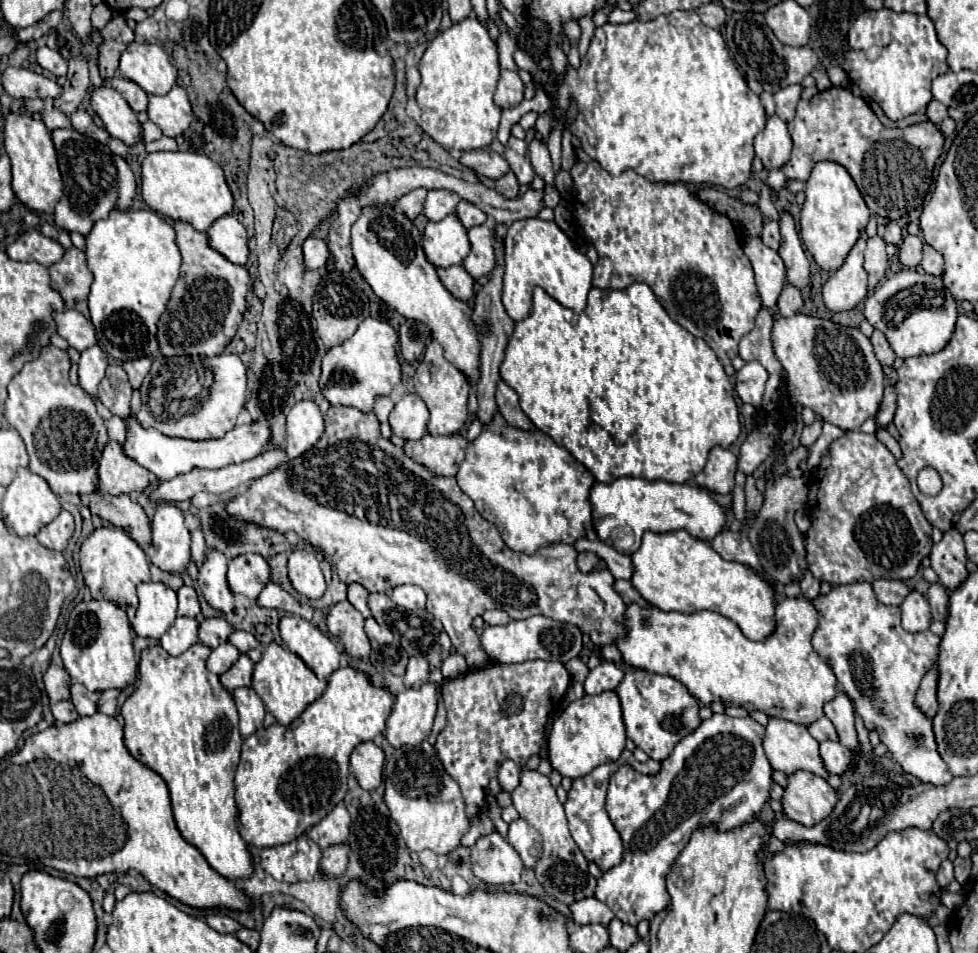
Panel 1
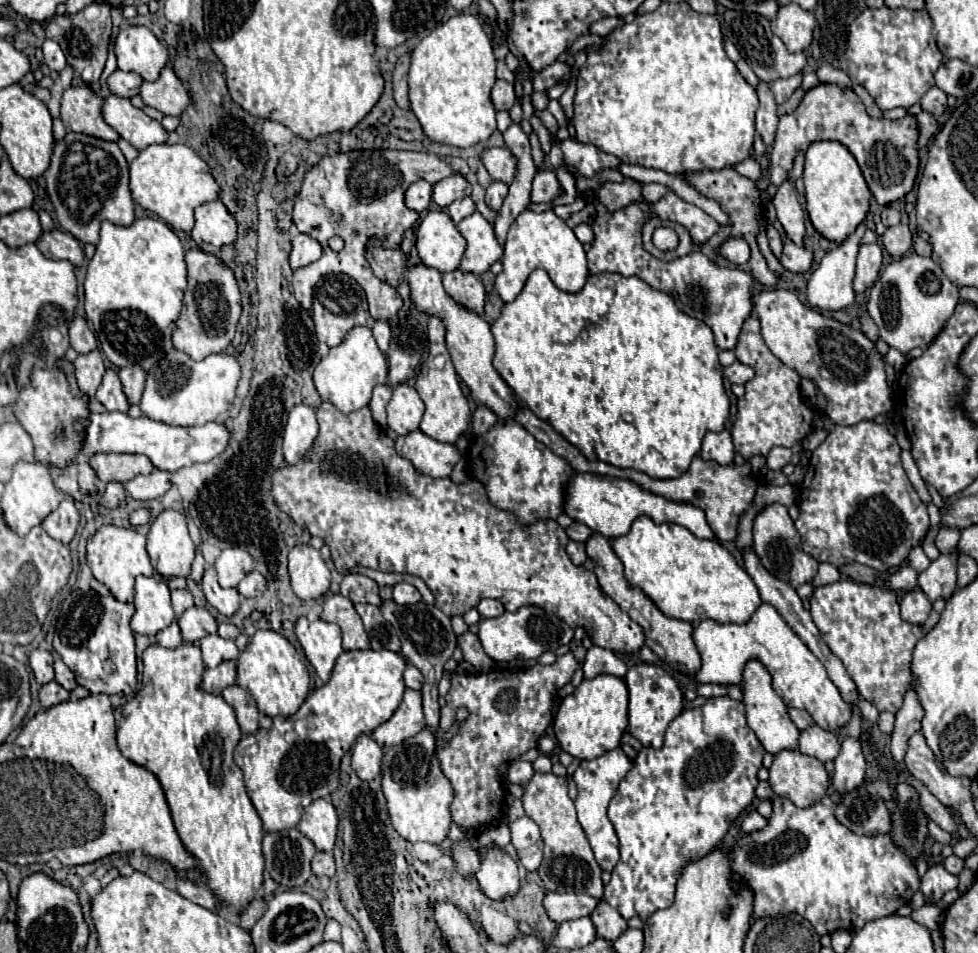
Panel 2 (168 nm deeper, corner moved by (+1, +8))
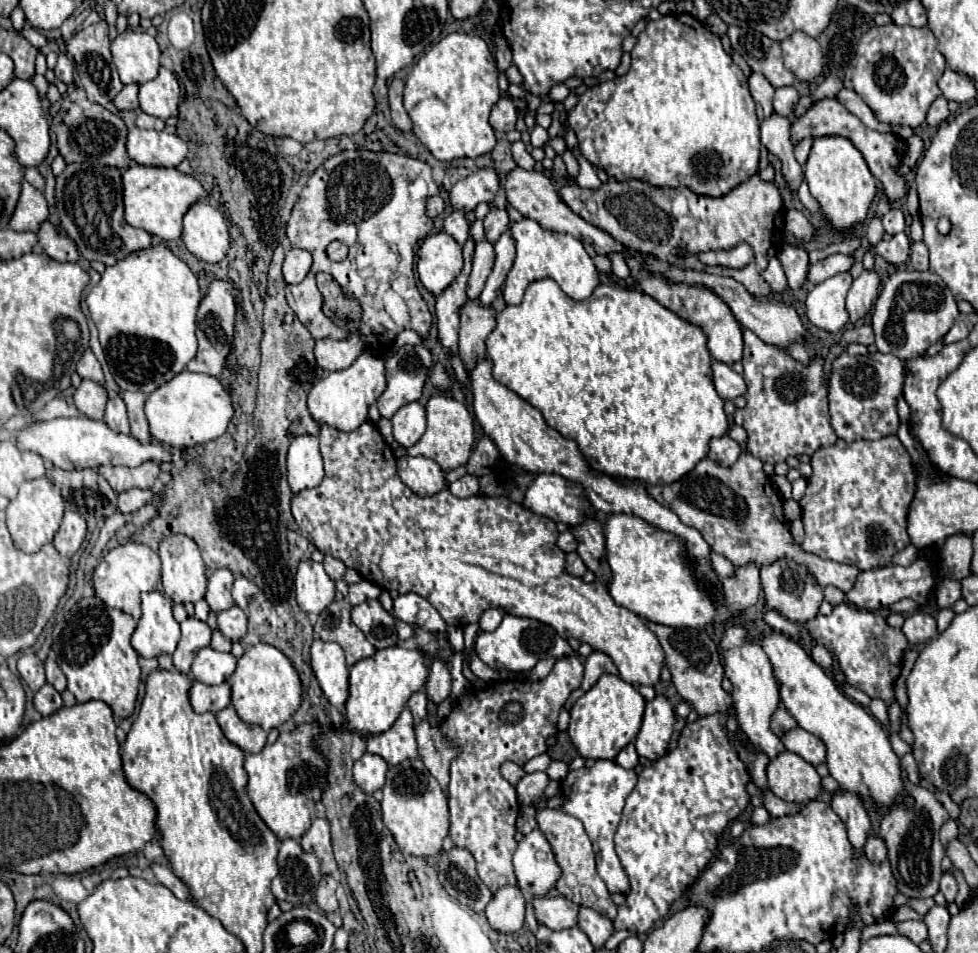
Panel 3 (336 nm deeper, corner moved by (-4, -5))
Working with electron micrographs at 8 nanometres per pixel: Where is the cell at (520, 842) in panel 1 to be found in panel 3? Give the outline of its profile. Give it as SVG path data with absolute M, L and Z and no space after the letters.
M539 829L527 833L513 855L517 885L527 895L545 895L561 877L555 853Z

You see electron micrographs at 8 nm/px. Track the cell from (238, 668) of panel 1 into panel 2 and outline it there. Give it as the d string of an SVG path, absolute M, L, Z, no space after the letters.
M226 660L216 668L208 668L202 676L202 688L210 694L220 694L232 684L236 684L236 660Z

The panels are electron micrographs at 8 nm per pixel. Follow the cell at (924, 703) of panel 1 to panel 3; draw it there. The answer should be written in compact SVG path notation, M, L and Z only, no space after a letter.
M903 773L905 789L909 797L915 799L915 805L911 809L905 809L901 801L883 817L879 827L879 837L887 845L889 851L889 863L893 877L897 881L897 891L905 897L933 897L939 891L939 879L943 875L941 859L945 855L945 849L939 841L939 829L949 819L945 807L941 801L927 789L921 789L917 785L911 785L907 781L907 773Z

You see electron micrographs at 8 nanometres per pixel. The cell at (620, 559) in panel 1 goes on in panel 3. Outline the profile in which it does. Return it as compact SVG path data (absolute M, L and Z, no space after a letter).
M571 531L561 533L561 535L559 535L559 539L557 539L557 547L559 547L561 551L565 551L565 553L575 551L575 545L577 545L577 541L575 541L575 537L571 535Z

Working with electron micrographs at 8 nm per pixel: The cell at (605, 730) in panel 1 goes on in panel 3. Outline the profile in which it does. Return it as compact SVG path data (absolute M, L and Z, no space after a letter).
M603 673L599 681L571 707L571 723L567 733L581 757L615 759L617 753L625 745L629 745L639 733L643 711L645 711L645 699L633 685L627 685L617 675Z

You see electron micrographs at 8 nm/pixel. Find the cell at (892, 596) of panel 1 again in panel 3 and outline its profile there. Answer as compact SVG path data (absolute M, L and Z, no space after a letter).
M741 453L741 457L729 467L711 459L703 459L679 481L669 485L647 485L647 491L655 501L675 511L685 525L695 527L711 545L711 549L729 559L735 567L747 563L763 567L789 557L805 565L821 587L835 585L841 591L847 591L855 583L859 569L837 561L825 561L813 553L803 551L803 547L793 541L789 521L783 515L783 501L773 489L769 477L763 473L763 463L751 453Z

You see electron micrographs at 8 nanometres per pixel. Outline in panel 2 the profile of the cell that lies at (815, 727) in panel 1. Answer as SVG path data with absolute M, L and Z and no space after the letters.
M788 708L788 714L790 714L790 718L794 720L794 724L800 728L800 730L806 730L806 728L810 728L812 724L814 724L814 720L812 720L812 716L806 712L806 710L798 710L798 708Z

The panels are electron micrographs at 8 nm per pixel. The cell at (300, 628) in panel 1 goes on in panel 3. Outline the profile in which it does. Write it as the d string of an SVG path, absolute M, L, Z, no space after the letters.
M315 637L311 645L311 667L327 701L341 709L349 697L349 669L345 665L343 649L337 643Z

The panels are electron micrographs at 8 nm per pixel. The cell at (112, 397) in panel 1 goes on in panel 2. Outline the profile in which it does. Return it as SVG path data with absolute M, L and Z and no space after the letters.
M108 368L104 378L102 378L102 384L98 386L96 390L96 398L106 406L106 410L114 412L128 412L130 404L128 404L128 398L122 390L122 382L118 378L118 372L116 368Z

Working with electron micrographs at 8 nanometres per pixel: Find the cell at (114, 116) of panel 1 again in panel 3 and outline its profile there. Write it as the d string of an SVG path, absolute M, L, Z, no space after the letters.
M137 127L129 131L127 151L139 165L151 167L179 167L187 157L187 145L177 135Z

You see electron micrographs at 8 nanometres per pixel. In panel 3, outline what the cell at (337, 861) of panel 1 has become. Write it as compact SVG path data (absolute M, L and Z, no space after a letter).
M325 875L319 883L319 889L317 889L317 895L315 895L315 901L317 905L325 911L325 913L335 913L339 911L339 903L337 903L337 897L335 897L335 889L337 889L337 881L331 877L331 875Z

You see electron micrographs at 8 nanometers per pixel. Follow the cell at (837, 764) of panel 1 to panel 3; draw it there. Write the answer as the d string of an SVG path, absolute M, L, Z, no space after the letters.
M801 727L785 731L781 735L781 741L783 741L787 751L793 751L793 753L801 755L811 765L819 765L819 763L825 761L825 745L823 745L823 741L819 741L819 737L815 737L813 733L807 733Z

